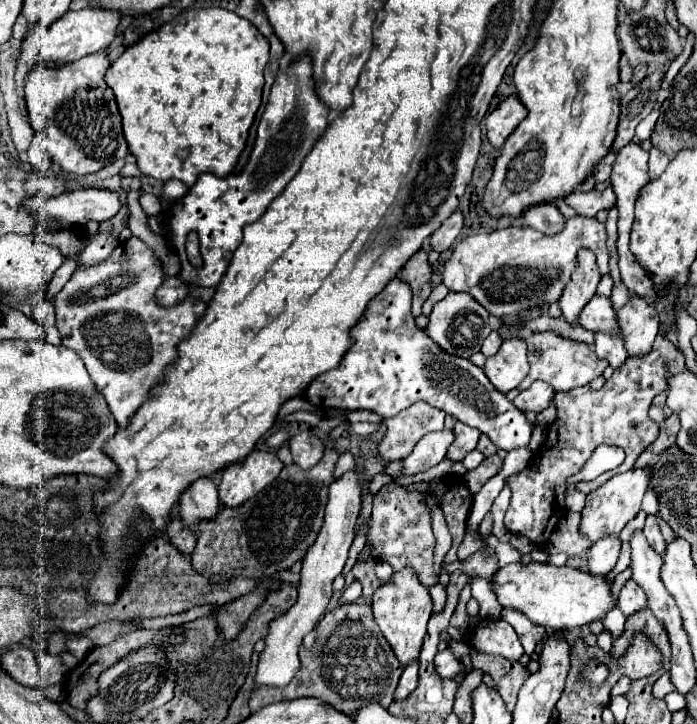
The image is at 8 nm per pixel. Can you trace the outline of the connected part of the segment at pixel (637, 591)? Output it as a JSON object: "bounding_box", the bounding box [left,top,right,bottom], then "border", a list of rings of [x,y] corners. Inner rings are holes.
{"bounding_box":[617,579,645,617],"border":[[[627,579],[627,583],[623,585],[623,589],[619,593],[617,605],[625,613],[625,617],[629,617],[645,605],[645,591],[641,587],[637,587],[637,583],[633,579]]]}

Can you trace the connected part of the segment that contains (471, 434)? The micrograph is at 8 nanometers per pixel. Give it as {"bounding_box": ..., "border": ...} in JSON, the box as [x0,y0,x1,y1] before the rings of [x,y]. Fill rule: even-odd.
{"bounding_box":[447,423,481,461],"border":[[[457,423],[457,435],[455,435],[455,441],[451,443],[451,447],[447,451],[447,457],[453,461],[461,461],[463,455],[467,455],[477,445],[479,435],[481,435],[479,429],[473,429],[465,423]]]}

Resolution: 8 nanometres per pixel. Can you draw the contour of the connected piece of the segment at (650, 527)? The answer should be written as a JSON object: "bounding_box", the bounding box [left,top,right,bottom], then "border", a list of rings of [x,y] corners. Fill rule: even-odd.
{"bounding_box":[643,515,665,553],"border":[[[647,515],[647,521],[645,521],[645,527],[643,527],[643,533],[647,537],[647,541],[651,543],[651,547],[655,547],[655,551],[663,553],[665,551],[665,539],[661,535],[661,529],[659,529],[659,517],[657,515]]]}

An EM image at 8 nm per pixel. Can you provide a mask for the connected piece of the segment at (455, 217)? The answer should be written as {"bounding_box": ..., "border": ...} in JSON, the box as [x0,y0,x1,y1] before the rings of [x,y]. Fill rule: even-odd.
{"bounding_box":[429,209,465,253],"border":[[[457,209],[457,211],[431,235],[431,241],[429,241],[431,249],[435,249],[435,251],[439,251],[439,253],[447,251],[447,249],[457,241],[463,225],[465,225],[463,213]]]}

